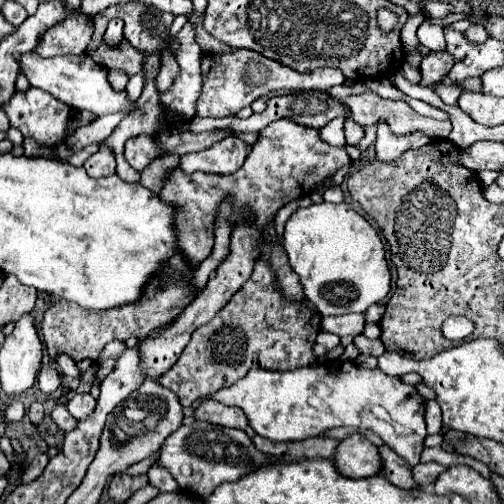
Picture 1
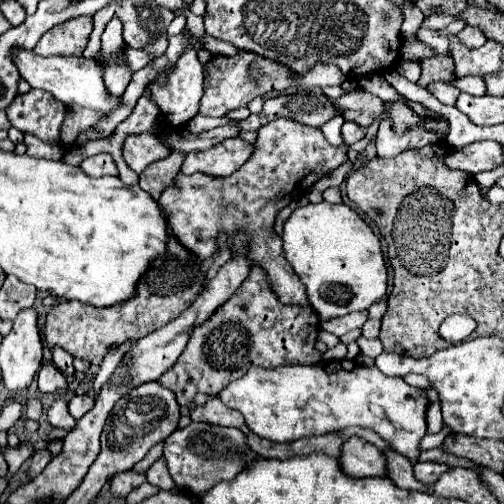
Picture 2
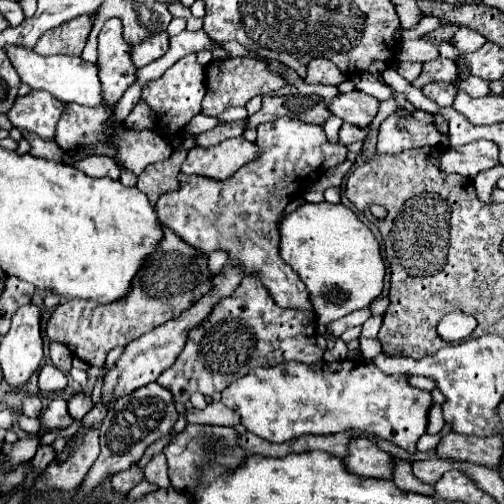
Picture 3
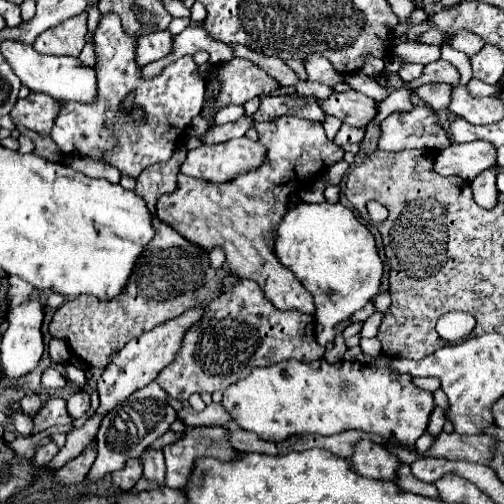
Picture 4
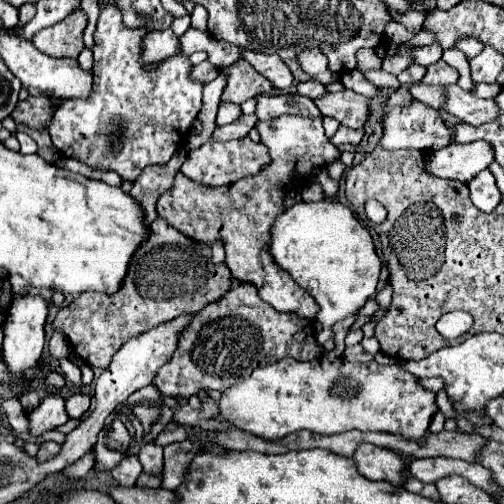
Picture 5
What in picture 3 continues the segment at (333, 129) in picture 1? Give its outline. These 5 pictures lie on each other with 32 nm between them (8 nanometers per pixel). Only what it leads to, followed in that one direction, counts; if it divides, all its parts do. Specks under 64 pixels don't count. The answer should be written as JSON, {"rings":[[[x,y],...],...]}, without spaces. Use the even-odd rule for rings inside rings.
{"rings":[[[330,116],[328,120],[326,120],[326,124],[322,126],[322,130],[326,132],[326,138],[328,138],[328,142],[338,142],[338,130],[340,130],[340,126],[342,126],[342,120],[338,118],[338,116]]]}

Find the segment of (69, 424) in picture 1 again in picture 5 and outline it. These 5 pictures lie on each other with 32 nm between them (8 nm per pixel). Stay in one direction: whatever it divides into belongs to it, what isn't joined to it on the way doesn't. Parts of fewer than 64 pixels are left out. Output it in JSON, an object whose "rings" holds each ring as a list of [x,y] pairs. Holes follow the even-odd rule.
{"rings":[[[60,396],[46,398],[34,412],[28,414],[28,418],[30,418],[32,436],[40,436],[42,432],[48,432],[70,420],[70,416],[66,414],[66,408],[64,408],[64,400]]]}

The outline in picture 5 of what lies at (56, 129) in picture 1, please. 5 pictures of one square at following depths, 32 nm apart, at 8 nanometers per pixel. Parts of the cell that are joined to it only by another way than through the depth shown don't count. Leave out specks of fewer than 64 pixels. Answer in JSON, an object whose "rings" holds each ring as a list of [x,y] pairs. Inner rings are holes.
{"rings":[[[28,96],[14,108],[12,120],[34,130],[48,130],[48,120],[52,120],[52,112],[56,112],[56,108],[58,106],[50,96]]]}

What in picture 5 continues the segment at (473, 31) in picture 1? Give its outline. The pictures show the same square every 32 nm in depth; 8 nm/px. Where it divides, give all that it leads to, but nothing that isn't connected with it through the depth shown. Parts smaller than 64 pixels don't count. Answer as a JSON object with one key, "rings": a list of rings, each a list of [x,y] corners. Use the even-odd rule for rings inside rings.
{"rings":[[[466,36],[464,40],[458,40],[458,44],[454,44],[454,46],[456,46],[458,50],[462,50],[467,58],[476,56],[476,54],[484,48],[484,44],[480,44],[480,40],[476,40],[474,36]]]}

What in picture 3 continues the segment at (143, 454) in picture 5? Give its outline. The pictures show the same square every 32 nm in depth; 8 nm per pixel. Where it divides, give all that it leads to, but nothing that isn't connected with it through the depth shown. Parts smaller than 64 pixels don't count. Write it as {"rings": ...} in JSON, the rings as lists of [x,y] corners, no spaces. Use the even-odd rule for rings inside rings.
{"rings":[[[162,454],[154,456],[152,462],[144,468],[144,476],[150,484],[156,484],[158,488],[168,488],[172,486],[168,480],[168,466],[166,466],[166,458]]]}

